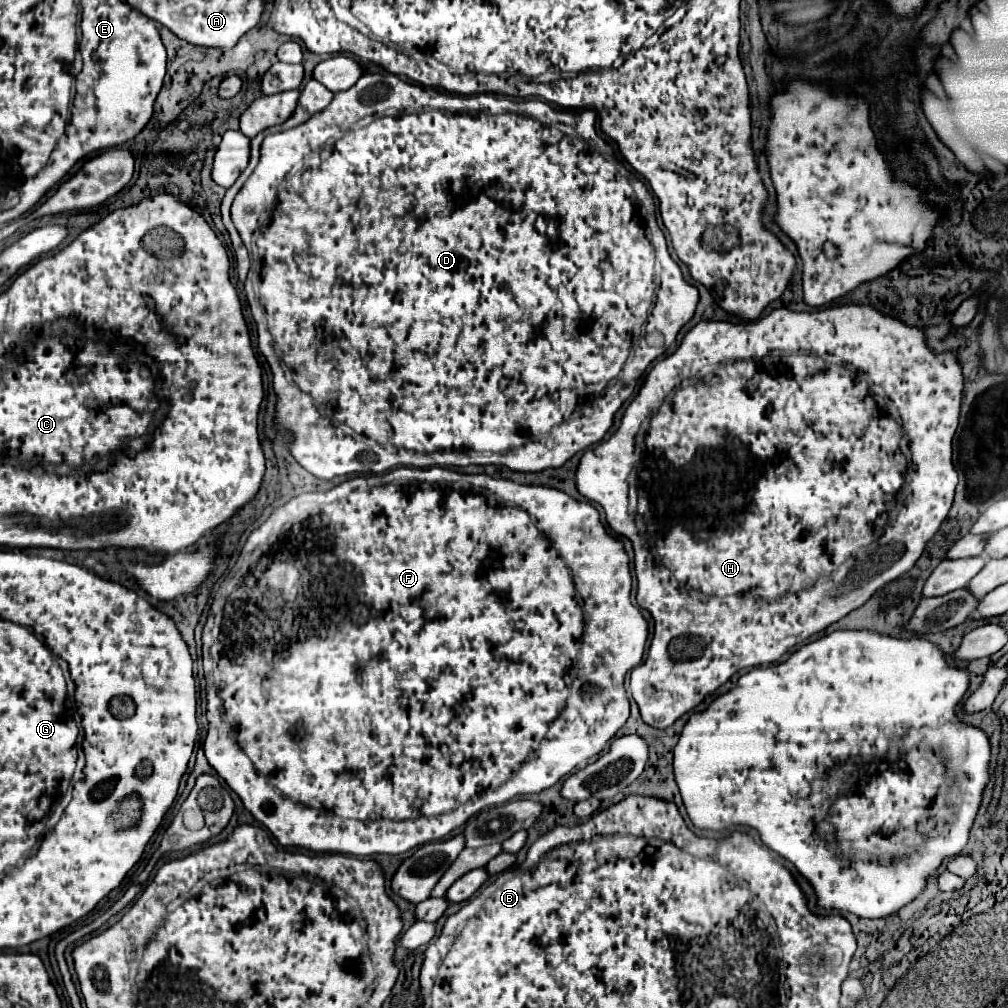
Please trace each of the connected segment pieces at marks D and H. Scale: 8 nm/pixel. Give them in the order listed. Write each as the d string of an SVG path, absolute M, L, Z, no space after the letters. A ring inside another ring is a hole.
M365 74L347 92L337 92L331 104L313 114L309 122L265 136L257 170L237 192L230 213L243 244L253 256L245 280L245 296L257 324L257 348L273 372L277 428L293 430L295 444L291 446L291 454L307 472L323 480L343 474L381 474L397 466L503 464L517 472L541 472L545 468L563 466L579 450L603 440L613 426L617 410L635 392L647 366L675 344L679 330L693 318L699 302L697 288L683 280L678 264L669 256L665 236L655 216L649 222L643 220L633 188L619 172L611 154L611 146L597 136L593 110L567 112L541 100L451 96L435 88L405 82L393 74ZM645 224L651 228L653 244L645 234ZM658 277L661 286L656 291ZM646 321L645 338L633 352L633 362L625 362L631 354L637 330L641 330L641 324L646 325Z
M857 304L833 306L827 310L819 310L819 312L791 312L787 308L777 308L769 312L767 316L755 322L747 322L747 324L699 322L685 334L681 346L671 356L659 360L653 366L639 394L627 406L617 432L613 432L611 438L605 440L603 444L597 444L585 450L579 462L577 474L575 474L577 490L585 498L599 502L605 510L605 518L607 518L609 527L613 528L617 535L624 536L631 541L637 578L635 600L641 608L649 610L655 620L655 634L647 650L647 658L643 660L643 664L633 668L629 676L629 692L639 706L639 712L645 724L653 728L669 728L677 718L681 718L683 714L691 712L697 704L701 704L709 692L715 692L721 684L725 684L735 672L743 668L755 668L755 666L767 666L767 664L781 662L785 652L793 650L795 646L801 646L809 636L825 630L827 626L841 620L851 610L863 606L873 592L883 588L887 582L897 580L919 560L925 544L933 538L933 534L945 520L951 508L951 502L953 502L955 486L959 482L958 473L951 462L951 440L953 440L953 434L959 422L961 392L963 392L963 376L961 376L961 366L957 364L955 354L951 352L933 354L925 346L923 330L907 326L901 320L895 320L891 316L885 316L871 306L857 306ZM885 394L897 404L901 424L879 402L885 398ZM643 420L649 420L645 444L647 444L647 470L651 470L651 482L647 482L649 484L647 486L649 514L643 514L643 516L651 518L659 530L657 540L655 540L657 558L651 554L645 534L637 530L635 520L629 514L627 478L629 478L631 468L636 465L635 436L641 430ZM903 430L909 438L913 472L909 478L911 494L909 498L901 500L901 504L897 504L897 498L901 496L901 488L905 480L905 468L907 468L907 460L899 452L899 438Z

